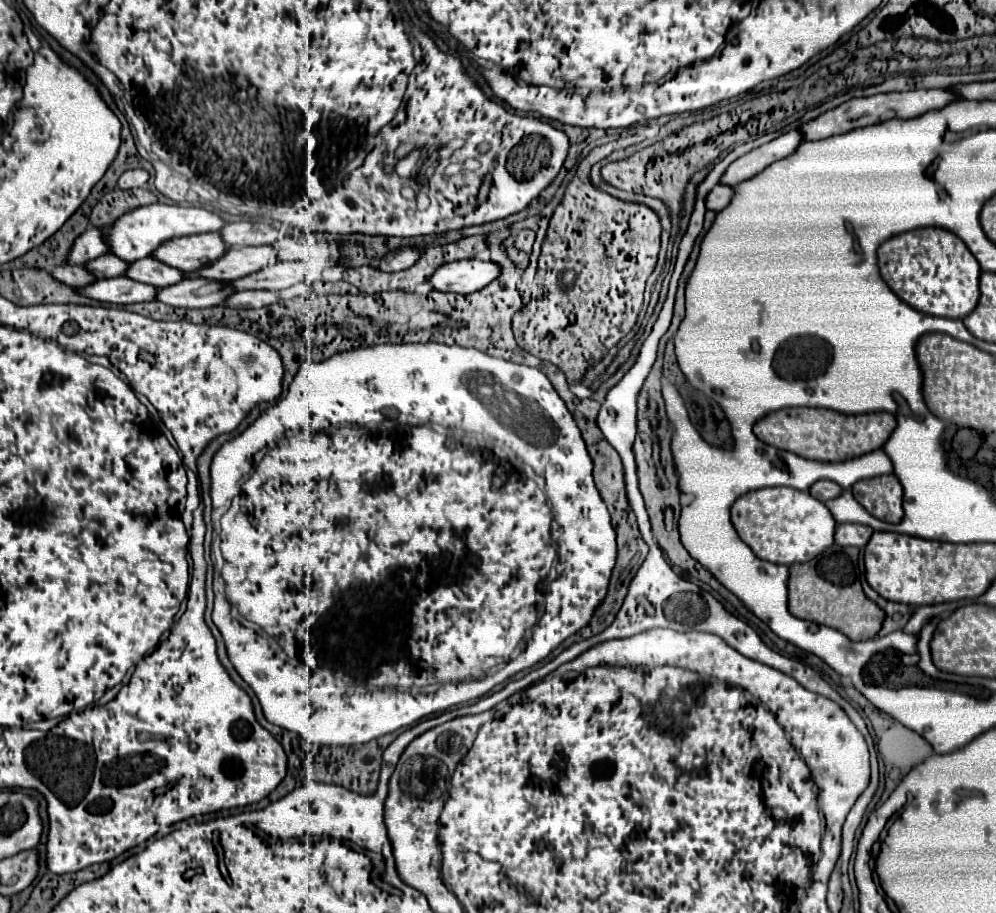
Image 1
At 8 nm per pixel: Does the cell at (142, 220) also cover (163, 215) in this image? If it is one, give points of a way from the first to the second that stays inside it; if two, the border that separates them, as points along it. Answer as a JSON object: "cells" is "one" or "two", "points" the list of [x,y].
{"cells":"one","points":[[152,215]]}

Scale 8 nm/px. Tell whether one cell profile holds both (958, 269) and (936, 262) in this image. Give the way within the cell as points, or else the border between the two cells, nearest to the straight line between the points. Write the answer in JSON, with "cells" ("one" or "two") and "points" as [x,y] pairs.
{"cells":"one","points":[[949,270],[944,264]]}

